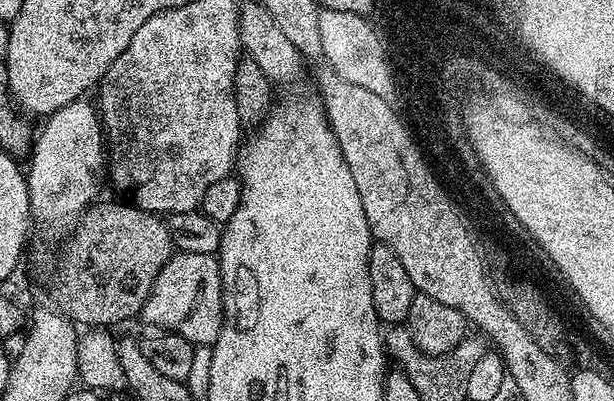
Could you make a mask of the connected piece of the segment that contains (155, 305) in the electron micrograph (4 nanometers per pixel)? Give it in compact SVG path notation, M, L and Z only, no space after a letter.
M172 252L149 291L149 299L145 299L141 317L155 325L151 327L156 330L181 335L196 347L214 345L223 326L223 288L218 256Z

